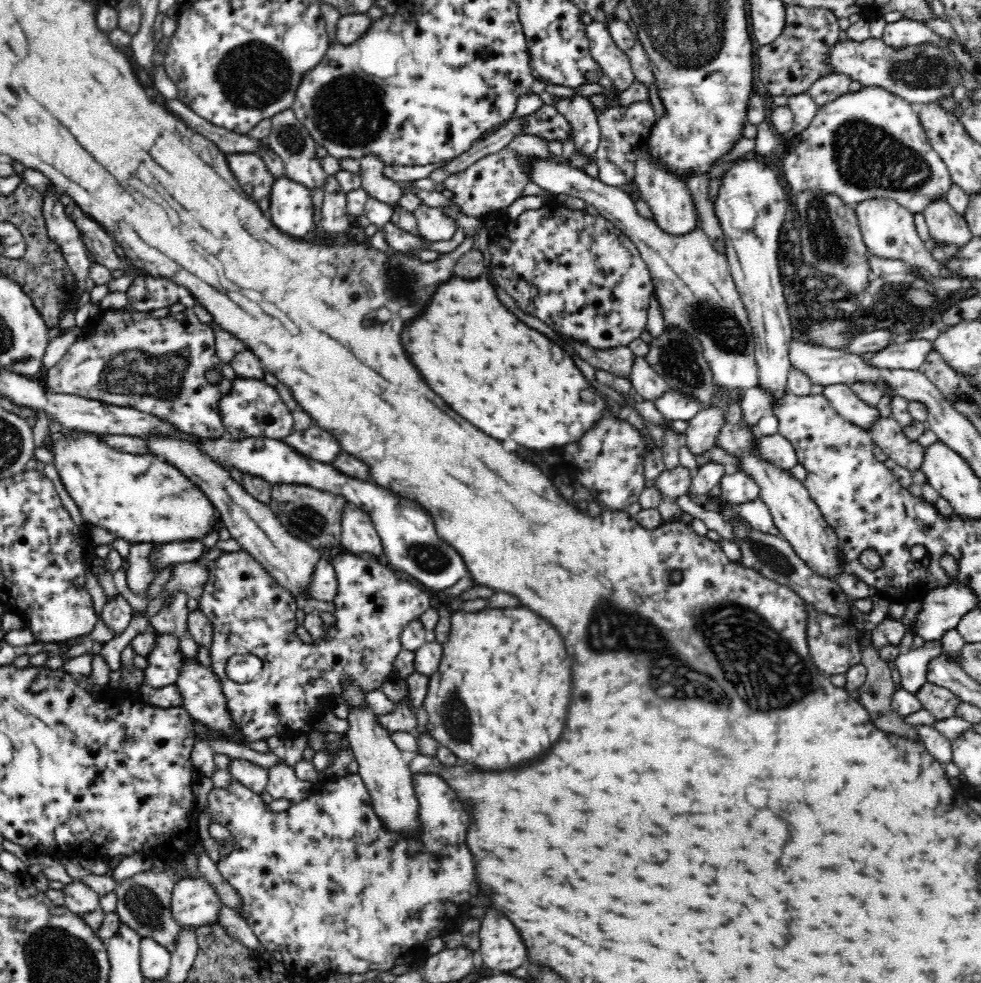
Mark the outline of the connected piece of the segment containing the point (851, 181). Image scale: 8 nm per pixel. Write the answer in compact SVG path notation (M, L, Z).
M874 84L849 91L829 103L818 108L812 124L799 134L802 148L790 150L782 158L784 178L792 192L819 190L835 194L844 204L852 206L872 198L892 199L914 214L923 212L933 200L946 199L946 193L953 186L951 174L929 143L920 116L914 112L911 102Z

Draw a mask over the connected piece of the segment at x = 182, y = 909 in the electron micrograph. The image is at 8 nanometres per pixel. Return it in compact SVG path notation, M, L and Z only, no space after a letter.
M204 877L178 879L172 892L172 917L186 927L200 927L218 922L222 908L218 892Z

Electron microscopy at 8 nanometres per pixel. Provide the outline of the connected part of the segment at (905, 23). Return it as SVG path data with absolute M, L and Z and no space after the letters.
M901 19L898 22L887 24L884 28L883 42L892 48L906 48L935 44L939 48L948 49L947 44L928 26L912 19Z

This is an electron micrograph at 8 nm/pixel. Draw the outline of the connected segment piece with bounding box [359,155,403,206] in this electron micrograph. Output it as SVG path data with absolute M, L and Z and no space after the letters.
M364 155L359 159L361 188L368 193L370 197L376 197L376 200L395 206L398 200L402 198L403 191L398 186L398 182L386 178L382 174L384 161L378 159L376 155Z

